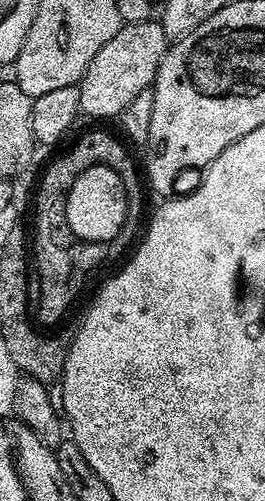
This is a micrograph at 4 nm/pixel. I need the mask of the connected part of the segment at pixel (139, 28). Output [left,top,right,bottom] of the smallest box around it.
[79,21,170,119]

